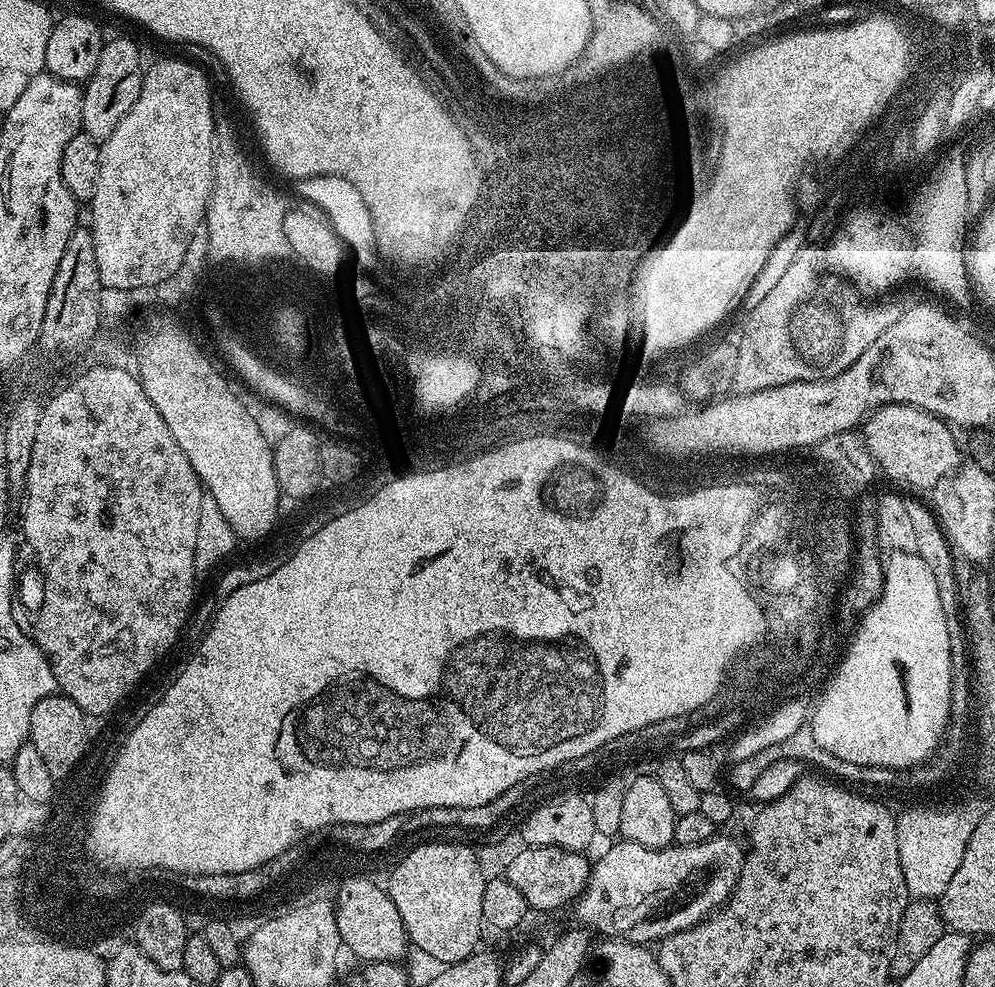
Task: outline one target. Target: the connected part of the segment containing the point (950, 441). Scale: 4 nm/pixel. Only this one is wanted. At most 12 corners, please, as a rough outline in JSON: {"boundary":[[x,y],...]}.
{"boundary":[[882,406],[862,424],[877,469],[933,489],[962,448],[940,417]]}

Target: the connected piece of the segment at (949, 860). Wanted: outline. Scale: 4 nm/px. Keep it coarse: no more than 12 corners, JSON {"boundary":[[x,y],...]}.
{"boundary":[[964,808],[896,816],[909,897],[936,900],[962,866],[977,817]]}

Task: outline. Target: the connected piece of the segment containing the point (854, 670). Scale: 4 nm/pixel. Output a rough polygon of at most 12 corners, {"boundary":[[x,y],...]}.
{"boundary":[[921,556],[885,559],[814,707],[822,750],[918,769],[951,714]]}

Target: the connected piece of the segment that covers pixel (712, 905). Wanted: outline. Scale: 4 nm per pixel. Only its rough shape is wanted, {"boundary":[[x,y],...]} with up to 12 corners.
{"boundary":[[723,834],[689,848],[623,838],[574,902],[601,937],[645,946],[693,928],[736,889]]}

